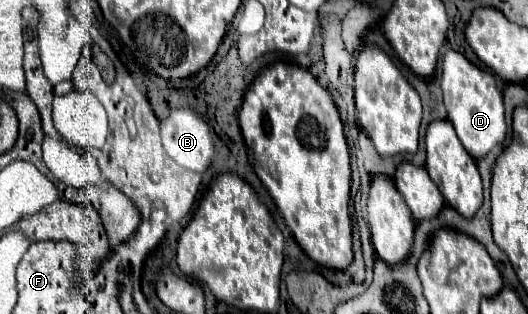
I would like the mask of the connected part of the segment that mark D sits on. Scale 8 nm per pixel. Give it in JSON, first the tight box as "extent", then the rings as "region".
{"extent":[441,50,507,160],"region":[[[447,50],[447,54],[443,56],[441,90],[443,90],[443,98],[447,106],[447,118],[455,126],[457,136],[463,142],[465,150],[475,160],[487,156],[499,142],[505,140],[507,124],[505,124],[503,100],[491,72],[477,68],[461,52]]]}

